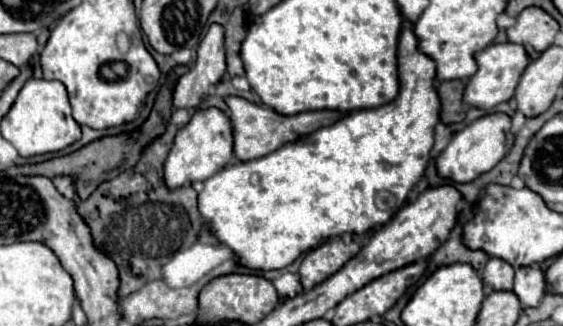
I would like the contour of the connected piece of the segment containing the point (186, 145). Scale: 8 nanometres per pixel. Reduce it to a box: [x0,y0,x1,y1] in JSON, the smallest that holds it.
[165,108,233,188]

